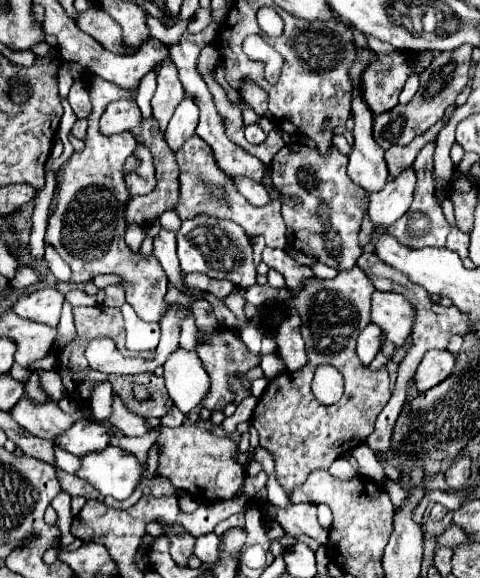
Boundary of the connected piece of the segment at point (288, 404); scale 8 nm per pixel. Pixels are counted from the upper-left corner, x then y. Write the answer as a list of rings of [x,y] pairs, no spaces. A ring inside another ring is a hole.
[[[355,265],[351,271],[341,271],[333,279],[309,277],[297,293],[289,299],[271,297],[265,301],[271,309],[295,309],[301,315],[301,335],[309,363],[290,375],[290,381],[275,377],[253,411],[251,423],[259,433],[259,445],[269,449],[275,459],[275,477],[287,495],[301,487],[307,477],[317,469],[329,469],[331,463],[363,443],[373,431],[373,423],[381,409],[387,405],[389,375],[387,369],[369,371],[363,367],[355,353],[355,339],[369,323],[371,293],[375,291],[367,275]],[[317,363],[333,363],[345,377],[345,393],[334,405],[322,405],[312,391],[311,382]]]

